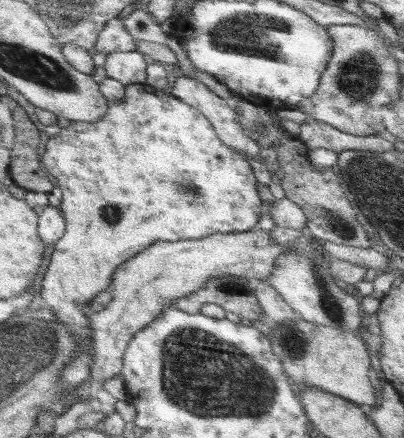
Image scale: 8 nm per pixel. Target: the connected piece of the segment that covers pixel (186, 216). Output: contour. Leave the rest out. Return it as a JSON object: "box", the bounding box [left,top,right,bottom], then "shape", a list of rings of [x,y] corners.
{"box":[41,83,265,395],"shape":[[[139,83],[125,87],[125,98],[121,99],[121,102],[109,102],[108,113],[102,119],[93,123],[75,121],[71,126],[62,128],[57,135],[50,136],[49,140],[45,142],[45,154],[43,154],[45,168],[51,176],[54,176],[54,179],[57,180],[57,186],[61,188],[62,198],[59,208],[63,219],[65,219],[65,229],[64,235],[54,245],[52,256],[49,258],[49,266],[47,266],[47,271],[41,282],[41,296],[46,300],[48,308],[54,312],[55,318],[72,330],[80,346],[78,354],[71,357],[71,361],[62,370],[64,395],[72,395],[74,386],[85,382],[91,374],[93,355],[92,350],[90,350],[92,340],[90,340],[90,322],[88,319],[89,308],[84,308],[84,306],[100,292],[107,290],[112,282],[112,276],[119,270],[120,266],[123,266],[125,262],[133,259],[140,252],[145,251],[146,248],[158,240],[166,240],[167,242],[177,242],[181,239],[199,240],[216,232],[227,234],[228,232],[253,230],[258,224],[260,215],[264,212],[262,208],[265,199],[257,192],[258,181],[253,175],[254,171],[239,153],[223,144],[217,137],[209,120],[201,115],[197,108],[192,108],[169,93],[157,92],[146,83]]]}

